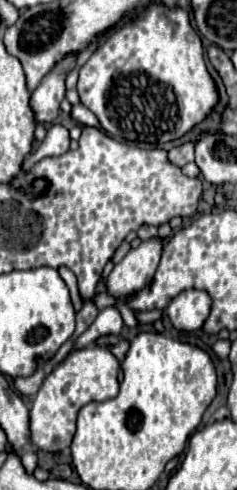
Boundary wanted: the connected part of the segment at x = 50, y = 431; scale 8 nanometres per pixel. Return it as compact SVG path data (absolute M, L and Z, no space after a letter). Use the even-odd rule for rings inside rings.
M88 345L86 349L74 349L68 353L68 357L44 379L38 395L32 401L32 409L30 409L30 441L44 451L52 451L58 453L64 447L68 447L72 443L74 431L76 431L76 415L78 411L92 401L106 401L118 395L118 369L120 363L118 359L110 353L108 347L104 345Z

